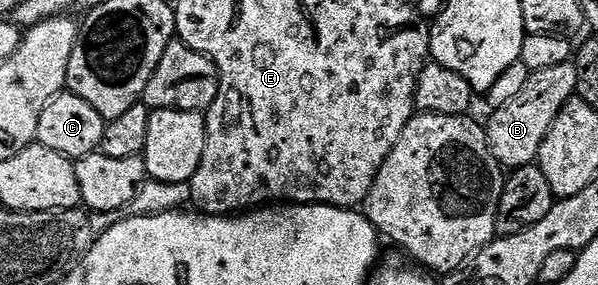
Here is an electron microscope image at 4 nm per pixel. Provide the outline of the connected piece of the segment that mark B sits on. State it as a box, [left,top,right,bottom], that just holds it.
[485,63,578,171]

